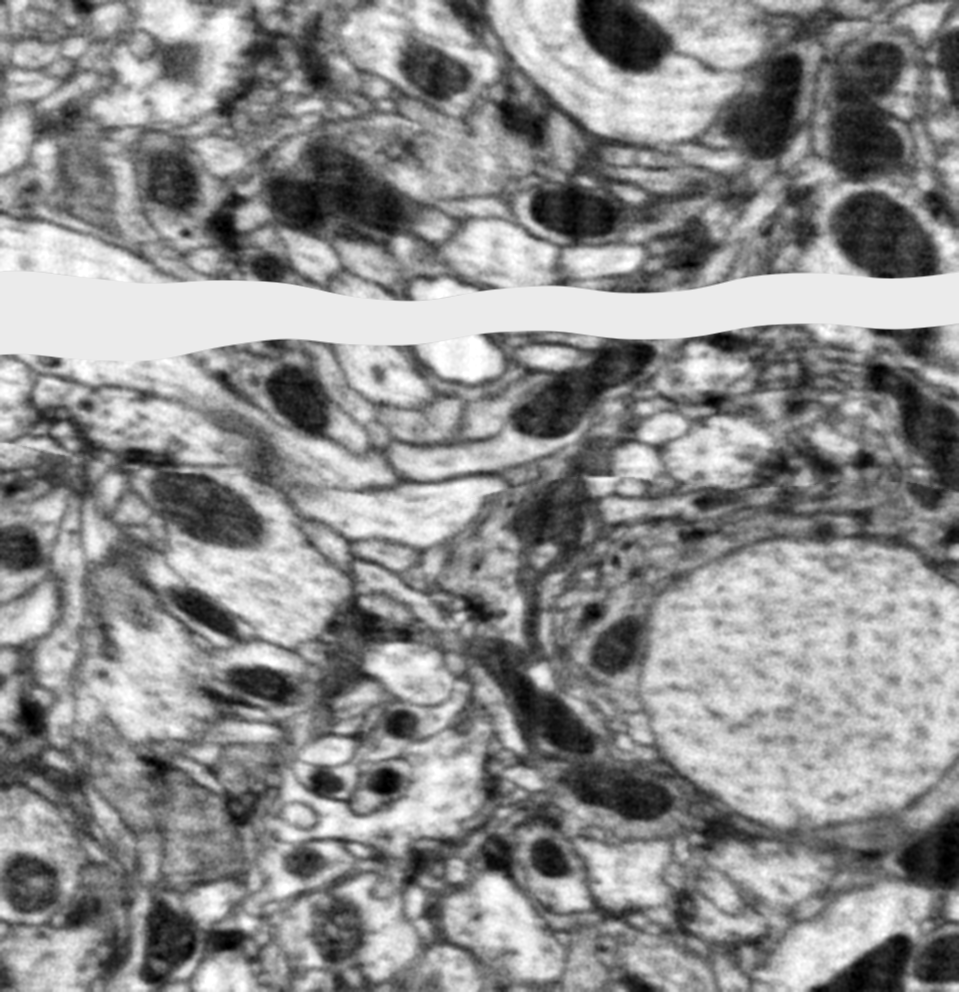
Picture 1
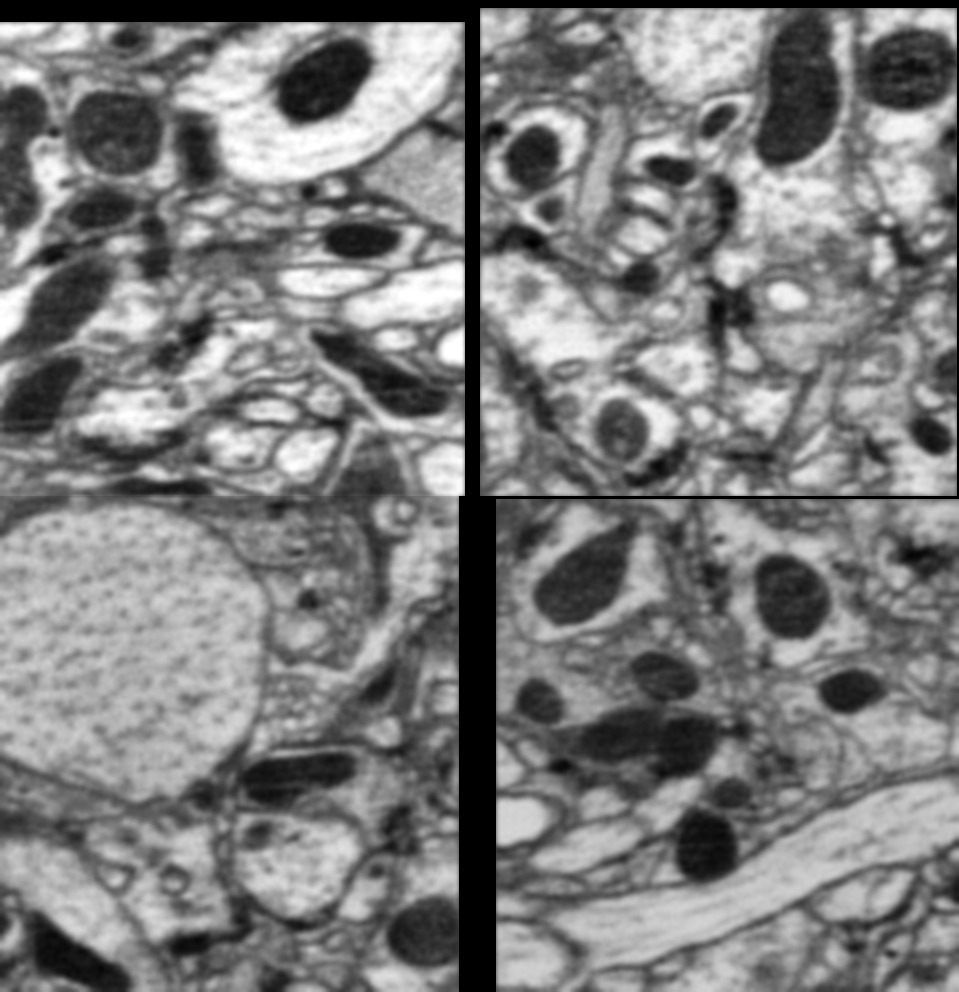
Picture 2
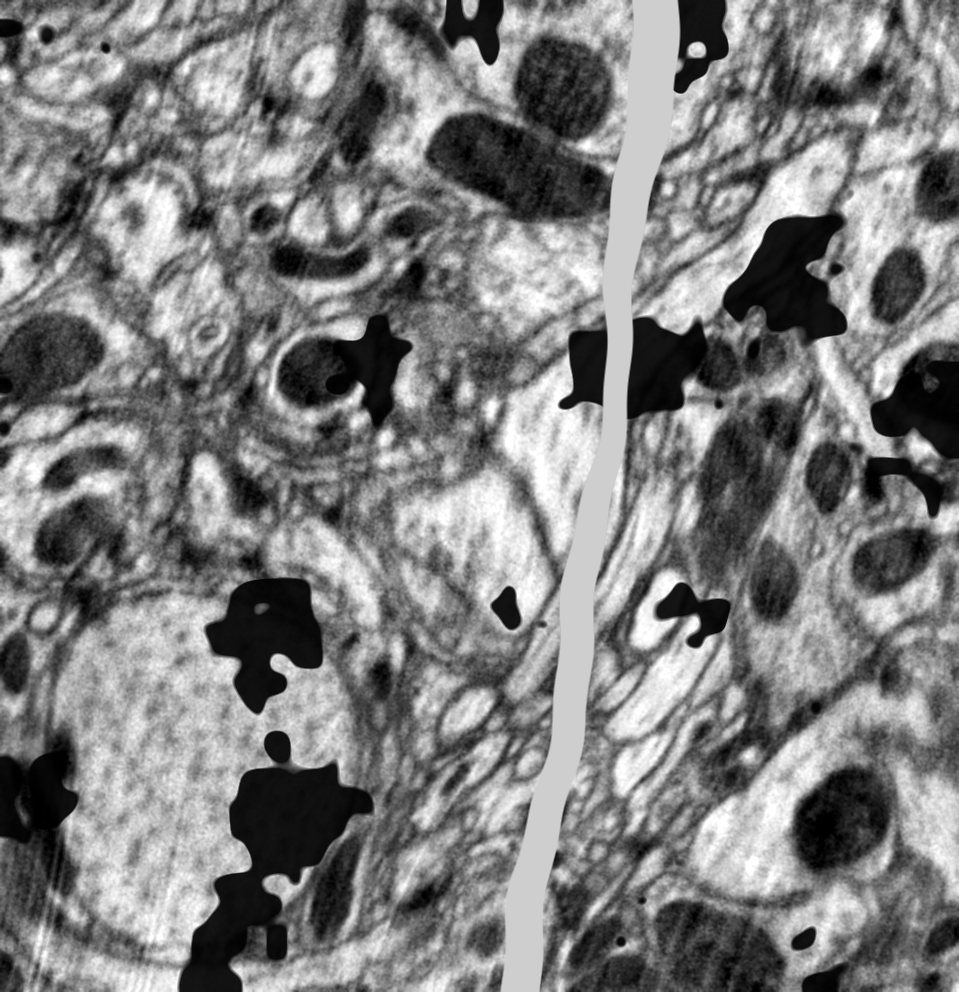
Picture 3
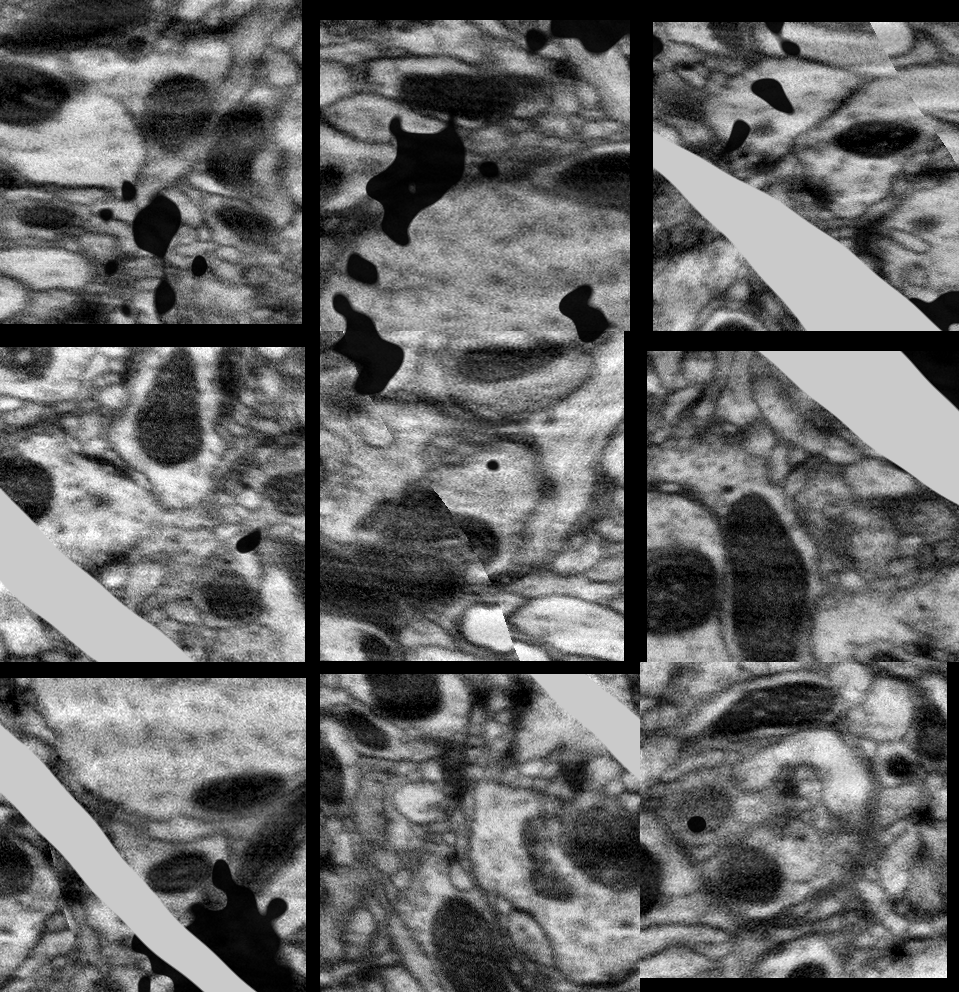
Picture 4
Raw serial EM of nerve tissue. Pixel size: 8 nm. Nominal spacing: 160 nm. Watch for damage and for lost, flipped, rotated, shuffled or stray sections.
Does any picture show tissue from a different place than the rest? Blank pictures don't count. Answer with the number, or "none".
none

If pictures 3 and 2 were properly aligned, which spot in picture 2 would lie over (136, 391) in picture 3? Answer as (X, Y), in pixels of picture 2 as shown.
(429, 826)

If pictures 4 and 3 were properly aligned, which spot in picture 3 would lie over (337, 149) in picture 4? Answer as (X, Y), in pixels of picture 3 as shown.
(444, 702)

